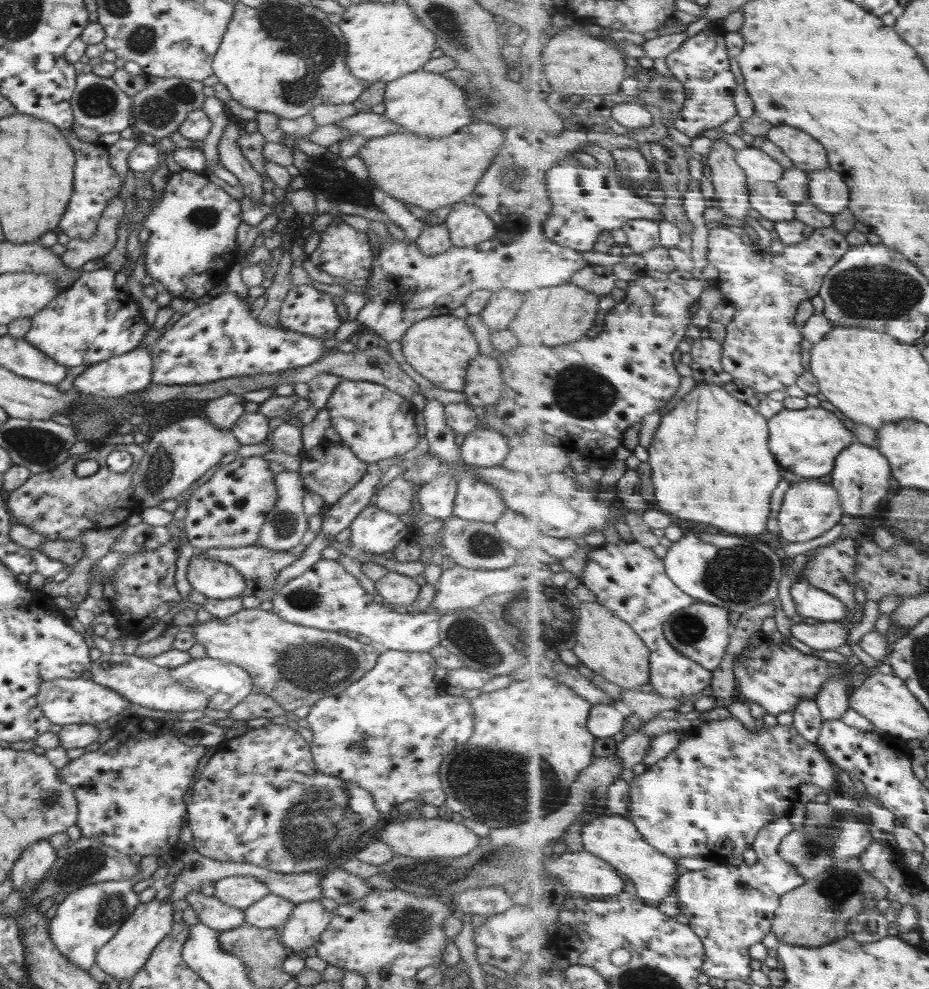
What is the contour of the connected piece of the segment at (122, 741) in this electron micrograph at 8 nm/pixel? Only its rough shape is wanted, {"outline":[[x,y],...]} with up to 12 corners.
{"outline":[[126,717],[60,777],[82,836],[183,854],[205,747]]}

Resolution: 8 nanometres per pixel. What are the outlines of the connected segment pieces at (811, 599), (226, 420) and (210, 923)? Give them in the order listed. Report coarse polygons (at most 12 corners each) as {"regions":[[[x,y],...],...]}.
{"regions":[[[809,580],[791,588],[797,613],[848,618],[848,605]],[[228,393],[207,401],[204,414],[231,430],[246,412],[246,400]],[[202,892],[186,896],[200,923],[219,933],[246,924],[244,911]]]}

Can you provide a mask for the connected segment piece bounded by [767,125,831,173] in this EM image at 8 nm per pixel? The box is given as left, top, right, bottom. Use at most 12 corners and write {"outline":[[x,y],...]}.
{"outline":[[777,126],[767,138],[802,170],[831,168],[824,144],[805,130]]}

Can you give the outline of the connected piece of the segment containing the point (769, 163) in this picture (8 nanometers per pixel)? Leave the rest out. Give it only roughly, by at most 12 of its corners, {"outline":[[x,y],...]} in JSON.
{"outline":[[762,147],[740,149],[736,161],[751,179],[781,182],[787,171]]}

